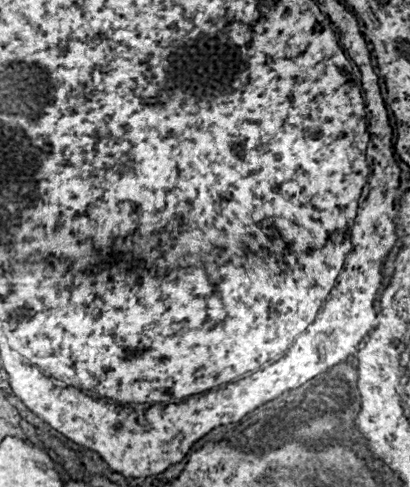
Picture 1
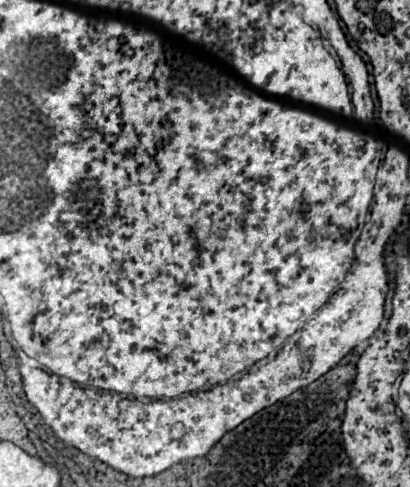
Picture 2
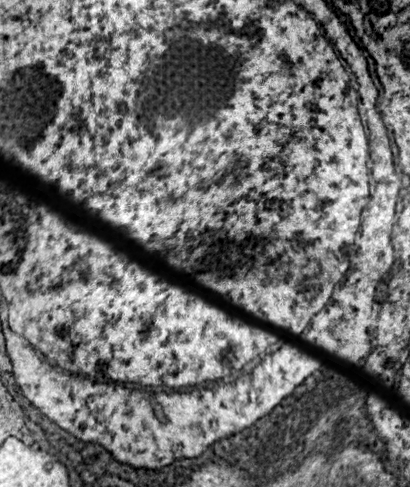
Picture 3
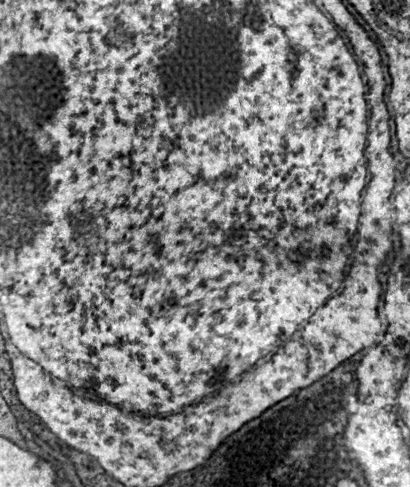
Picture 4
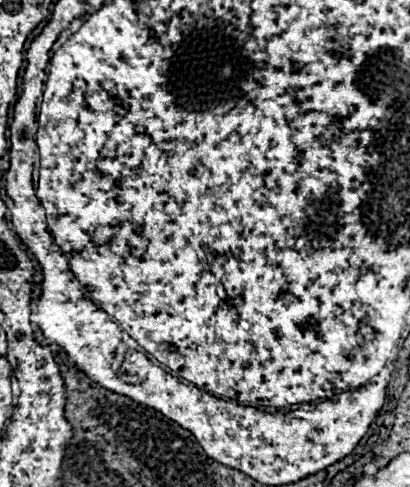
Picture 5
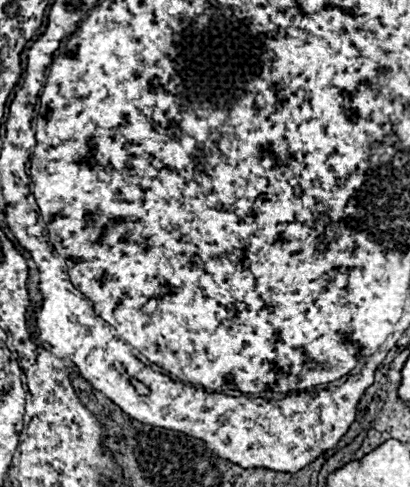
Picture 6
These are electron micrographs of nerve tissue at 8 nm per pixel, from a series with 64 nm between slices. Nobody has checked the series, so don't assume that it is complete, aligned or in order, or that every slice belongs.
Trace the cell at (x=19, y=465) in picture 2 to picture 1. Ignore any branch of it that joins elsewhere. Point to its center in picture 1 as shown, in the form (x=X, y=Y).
(x=20, y=484)

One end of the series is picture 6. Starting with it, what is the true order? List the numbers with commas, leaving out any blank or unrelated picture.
6, 5, 2, 4, 3, 1

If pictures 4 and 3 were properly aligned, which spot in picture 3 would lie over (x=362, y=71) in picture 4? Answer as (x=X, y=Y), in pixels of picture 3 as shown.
(x=352, y=79)

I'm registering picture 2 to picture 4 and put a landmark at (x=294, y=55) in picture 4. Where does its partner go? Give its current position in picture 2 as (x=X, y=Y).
(x=290, y=73)

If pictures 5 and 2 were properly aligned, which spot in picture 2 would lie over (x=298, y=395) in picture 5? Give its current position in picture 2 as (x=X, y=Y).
(x=112, y=382)

